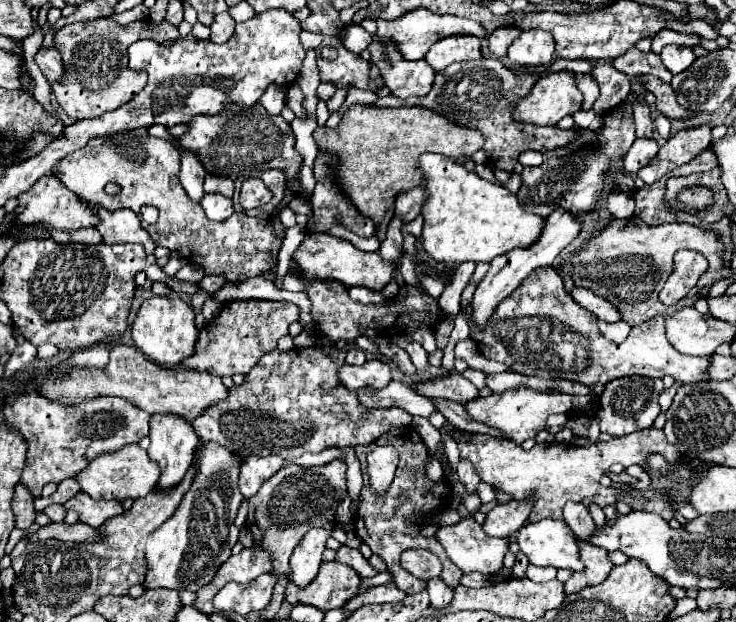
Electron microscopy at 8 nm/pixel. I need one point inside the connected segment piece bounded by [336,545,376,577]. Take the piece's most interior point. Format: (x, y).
(353, 557)

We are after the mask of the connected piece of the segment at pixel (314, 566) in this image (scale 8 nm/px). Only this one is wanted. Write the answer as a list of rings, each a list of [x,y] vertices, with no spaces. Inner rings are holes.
[[[322,527],[310,529],[310,533],[306,533],[302,537],[302,543],[298,543],[298,547],[294,549],[290,557],[290,567],[292,567],[290,579],[298,587],[306,587],[316,577],[322,561],[322,551],[330,535],[332,531],[322,531]]]

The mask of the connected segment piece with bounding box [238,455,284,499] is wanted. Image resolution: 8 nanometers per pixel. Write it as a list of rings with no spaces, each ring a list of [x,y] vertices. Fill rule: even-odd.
[[[266,455],[266,459],[244,459],[240,467],[240,491],[246,499],[256,495],[260,485],[270,479],[280,467],[284,459],[280,455]]]

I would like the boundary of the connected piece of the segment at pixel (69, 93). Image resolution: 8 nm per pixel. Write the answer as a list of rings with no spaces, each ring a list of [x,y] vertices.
[[[96,19],[62,27],[54,35],[54,47],[60,51],[62,63],[66,67],[62,81],[52,83],[52,93],[58,105],[72,119],[92,119],[100,117],[106,111],[118,109],[146,87],[146,77],[148,77],[146,71],[132,71],[128,67],[126,59],[128,47],[140,39],[163,42],[178,37],[180,37],[178,29],[172,27],[170,23],[162,21],[160,25],[156,25],[150,19],[134,21],[126,27],[118,25],[112,19]]]

